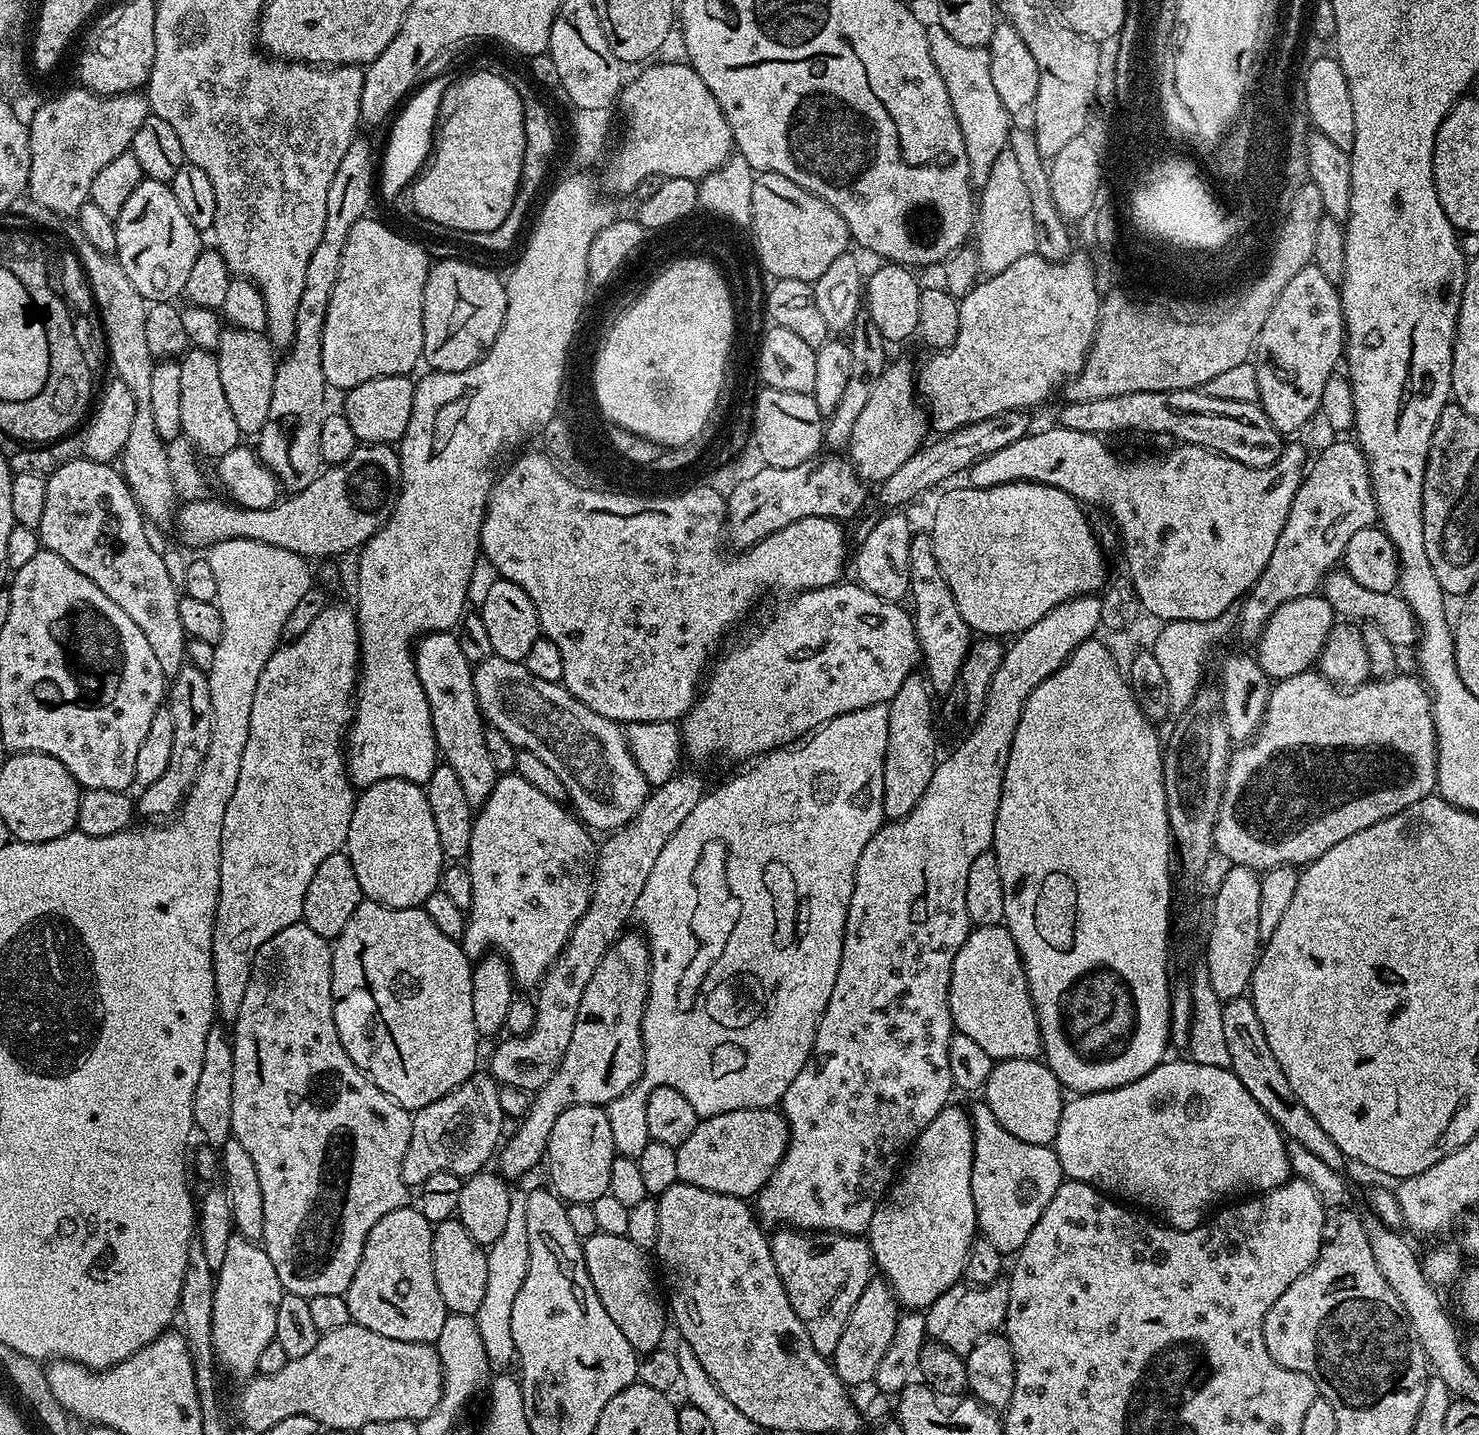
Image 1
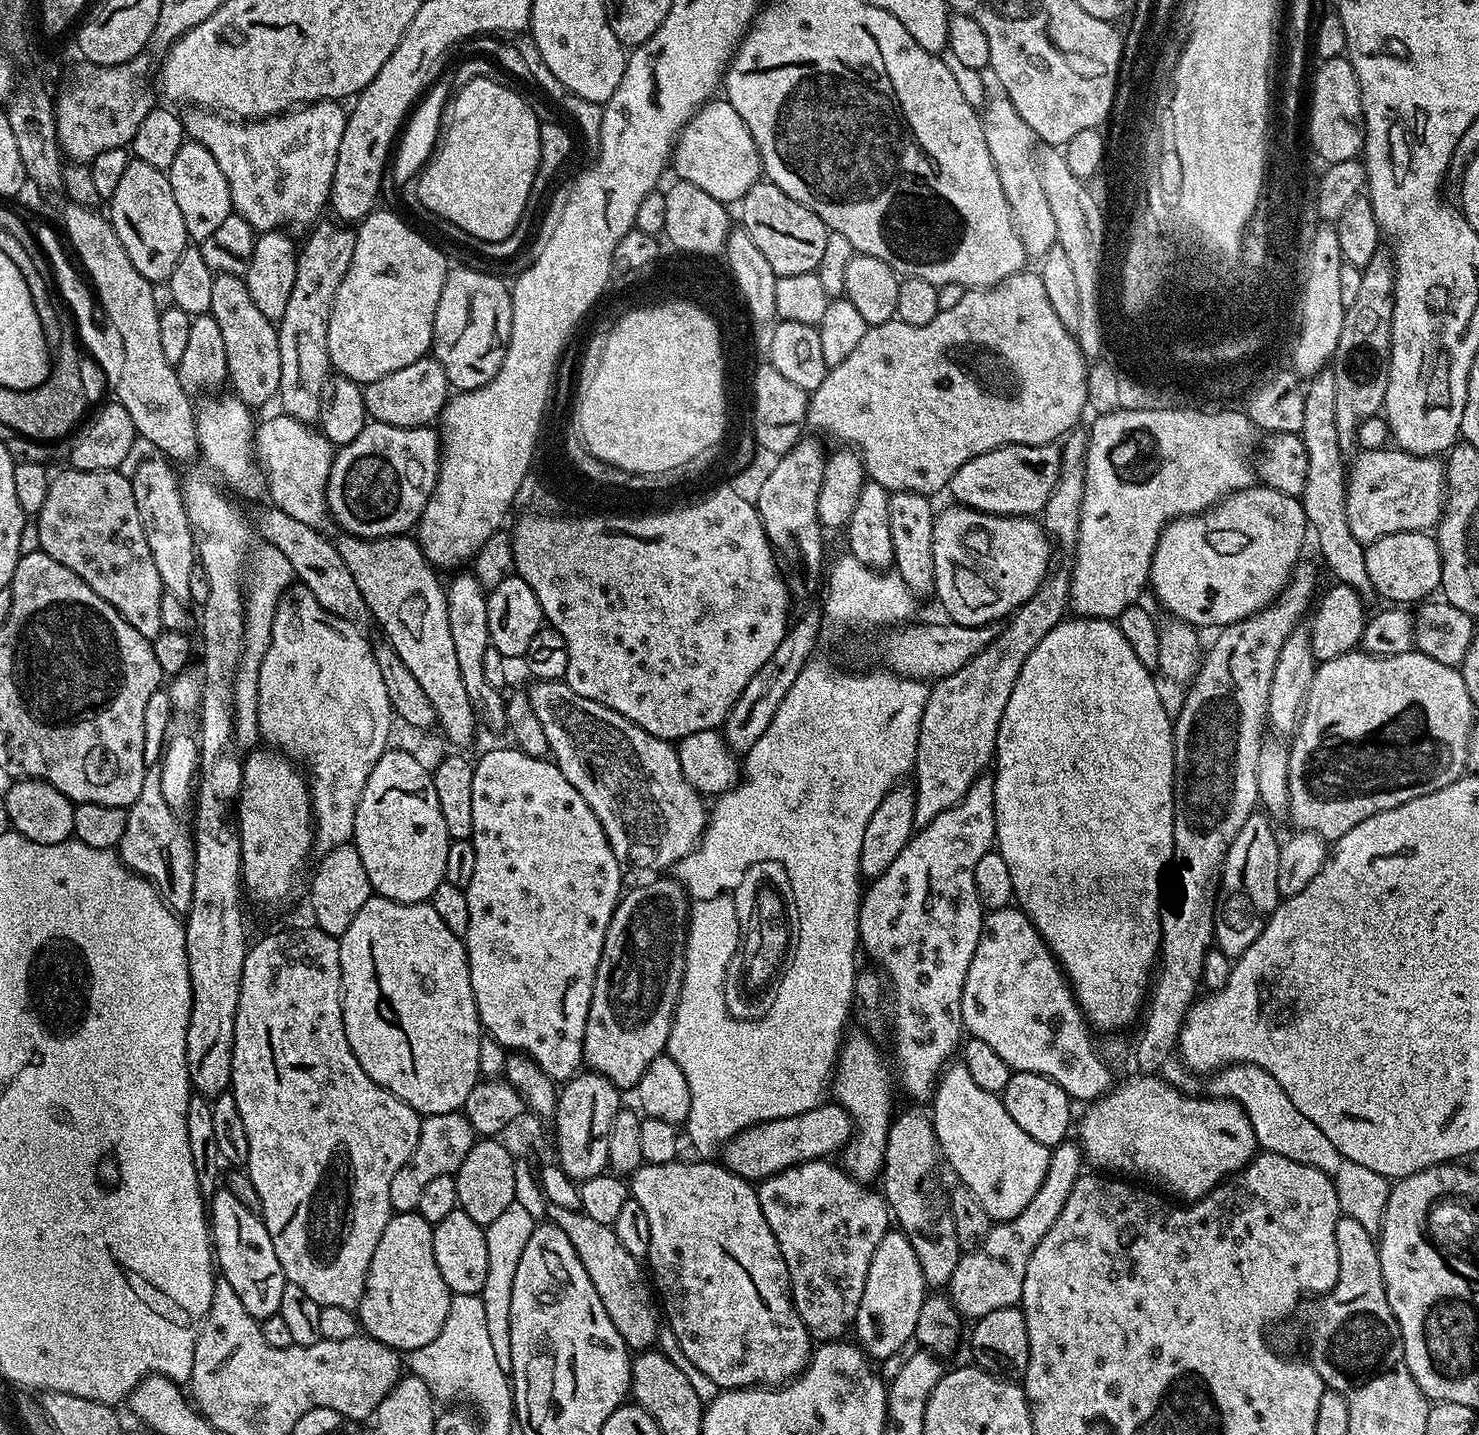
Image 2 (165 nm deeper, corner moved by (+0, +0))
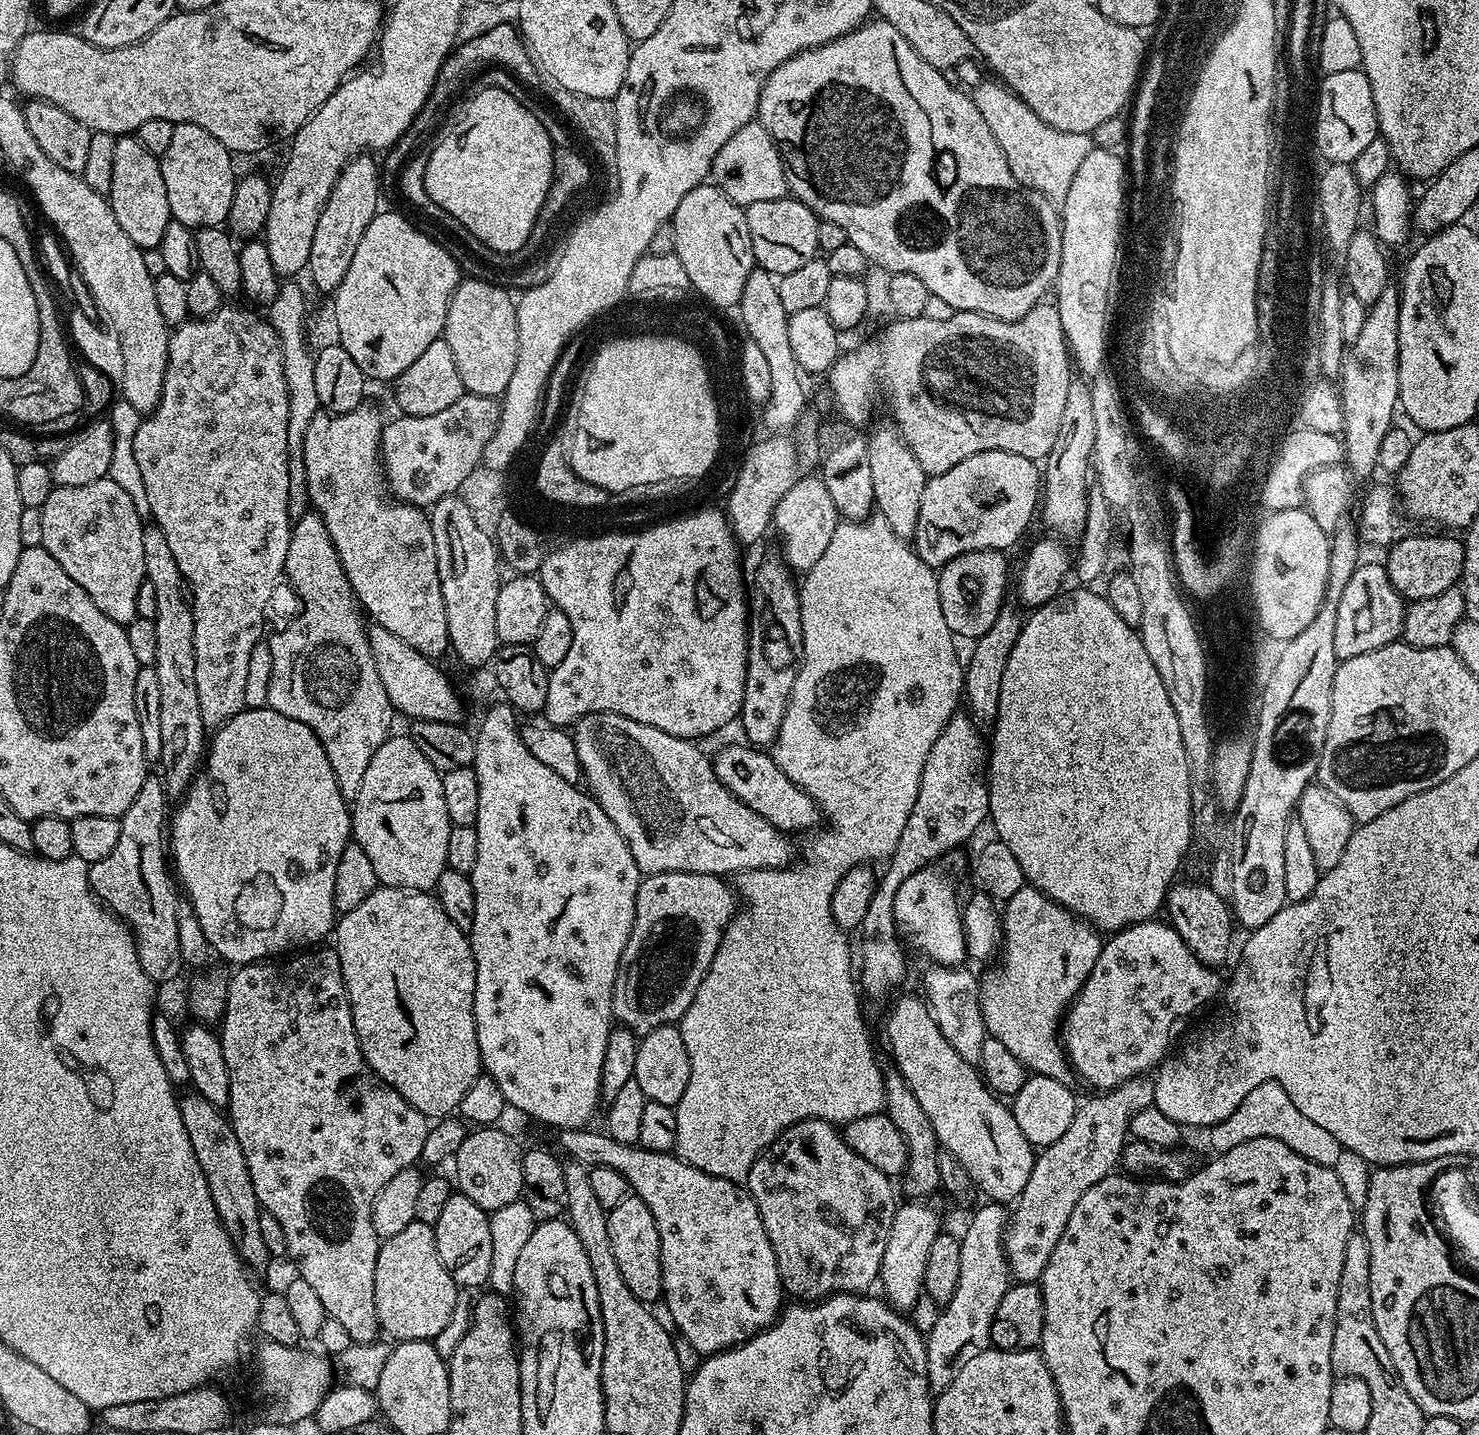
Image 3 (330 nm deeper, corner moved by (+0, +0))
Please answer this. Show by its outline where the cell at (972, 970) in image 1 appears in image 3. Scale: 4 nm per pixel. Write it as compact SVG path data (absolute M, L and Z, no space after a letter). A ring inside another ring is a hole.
M1025 886L1018 890L1018 894L1003 901L1000 930L1002 943L995 961L997 964L985 976L979 977L980 1005L987 1035L1002 1042L1002 1046L1006 1046L1029 1073L1071 1081L1074 1073L1062 1043L1062 1021L1080 992L1080 987L1086 978L1090 978L1094 962L1098 962L1102 947L1101 933L1089 921L1081 920L1069 908L1062 907L1059 902L1031 886Z

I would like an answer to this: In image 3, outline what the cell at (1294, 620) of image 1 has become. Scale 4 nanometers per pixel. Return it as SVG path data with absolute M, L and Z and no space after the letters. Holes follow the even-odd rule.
M1361 563L1354 570L1354 574L1350 574L1350 582L1346 582L1346 590L1342 590L1342 598L1338 602L1338 618L1334 625L1334 654L1337 661L1358 658L1358 654L1370 654L1370 650L1397 643L1404 630L1405 607L1404 597L1398 594L1398 590L1394 590L1390 582L1387 567L1383 563Z

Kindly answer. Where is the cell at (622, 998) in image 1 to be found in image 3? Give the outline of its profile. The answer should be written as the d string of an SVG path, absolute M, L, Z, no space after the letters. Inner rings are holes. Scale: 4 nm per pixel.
M654 872L641 879L634 926L614 978L612 1015L617 1025L627 1026L641 1037L663 1024L676 1024L686 1014L698 986L702 986L702 978L706 978L706 970L710 970L710 962L714 962L725 928L738 911L737 893L728 882L723 876L697 872Z

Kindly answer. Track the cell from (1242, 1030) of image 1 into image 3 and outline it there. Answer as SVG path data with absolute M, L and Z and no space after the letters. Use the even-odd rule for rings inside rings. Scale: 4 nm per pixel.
M1173 883L1168 890L1166 901L1167 919L1172 928L1190 946L1196 958L1208 967L1220 968L1227 960L1232 946L1232 926L1234 916L1229 903L1207 883Z

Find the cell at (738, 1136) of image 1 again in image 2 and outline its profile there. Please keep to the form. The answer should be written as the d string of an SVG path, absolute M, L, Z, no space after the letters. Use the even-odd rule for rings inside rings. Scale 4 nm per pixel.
M825 1102L806 1114L798 1114L794 1118L778 1118L739 1132L724 1145L722 1163L743 1180L759 1182L786 1170L791 1164L822 1160L831 1157L831 1152L839 1153L851 1140L853 1131L850 1113L841 1104Z

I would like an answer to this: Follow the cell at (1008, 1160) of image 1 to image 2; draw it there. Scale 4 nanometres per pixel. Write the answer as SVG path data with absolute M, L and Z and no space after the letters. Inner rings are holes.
M952 1062L940 1073L936 1082L936 1093L930 1101L930 1119L933 1130L936 1132L936 1141L943 1159L948 1159L948 1164L960 1175L959 1183L970 1190L970 1194L978 1197L978 1202L990 1214L993 1222L1009 1220L1030 1203L1030 1198L1038 1194L1038 1186L1042 1186L1042 1178L1046 1178L1046 1170L1050 1166L1052 1157L1049 1145L1038 1142L1010 1118L1003 1099L997 1093L982 1090L976 1085L970 1070L962 1062Z

